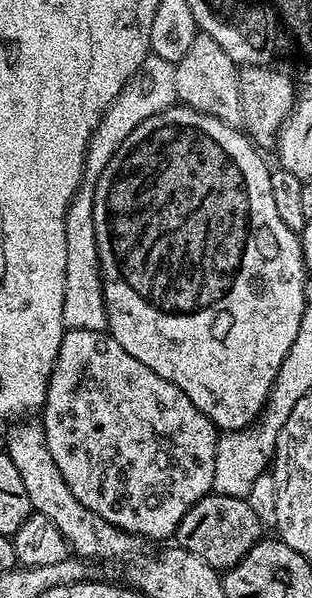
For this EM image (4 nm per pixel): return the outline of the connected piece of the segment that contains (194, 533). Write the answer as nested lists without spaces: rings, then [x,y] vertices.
[[[211,492],[203,499],[199,499],[199,503],[195,503],[195,507],[191,507],[191,511],[183,515],[183,519],[179,519],[175,541],[180,548],[191,551],[191,555],[199,555],[199,559],[206,561],[213,569],[224,571],[235,567],[235,563],[239,563],[239,559],[243,559],[243,555],[247,555],[247,551],[251,551],[251,547],[255,547],[255,543],[262,540],[261,529],[263,523],[258,519],[257,512],[251,511],[246,498]]]

